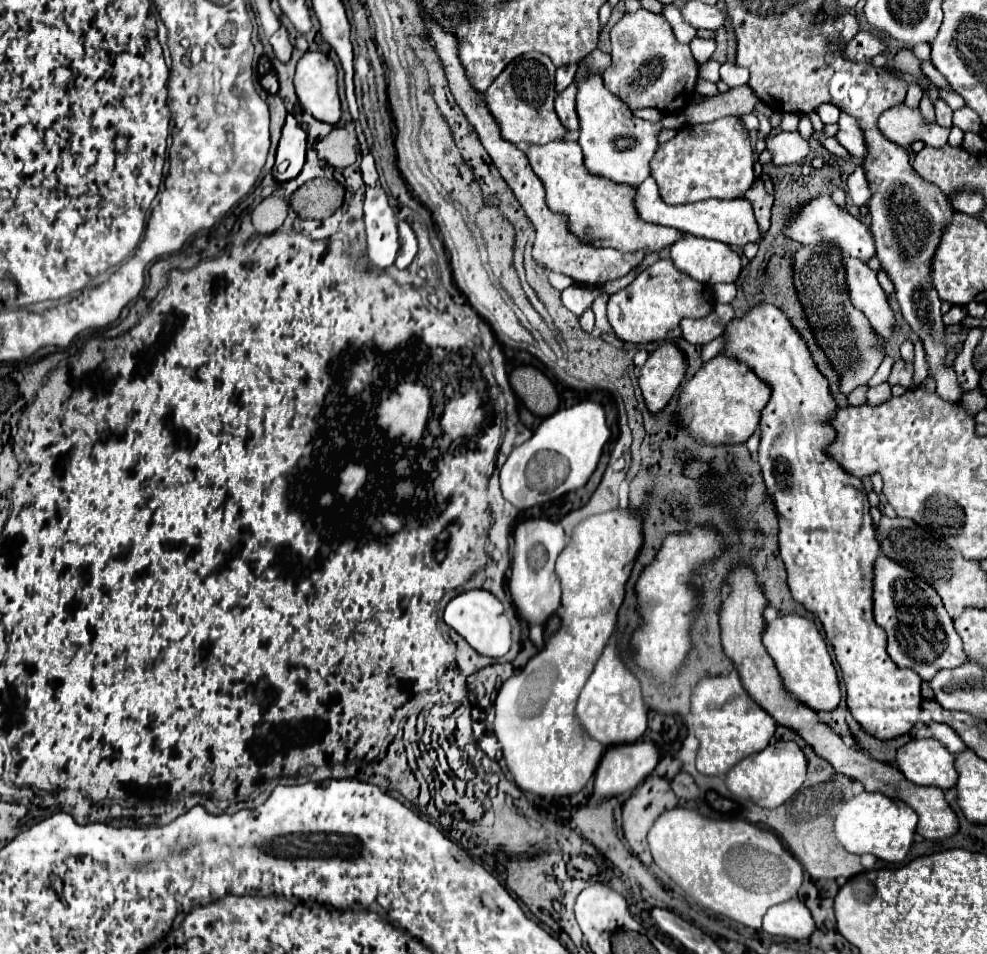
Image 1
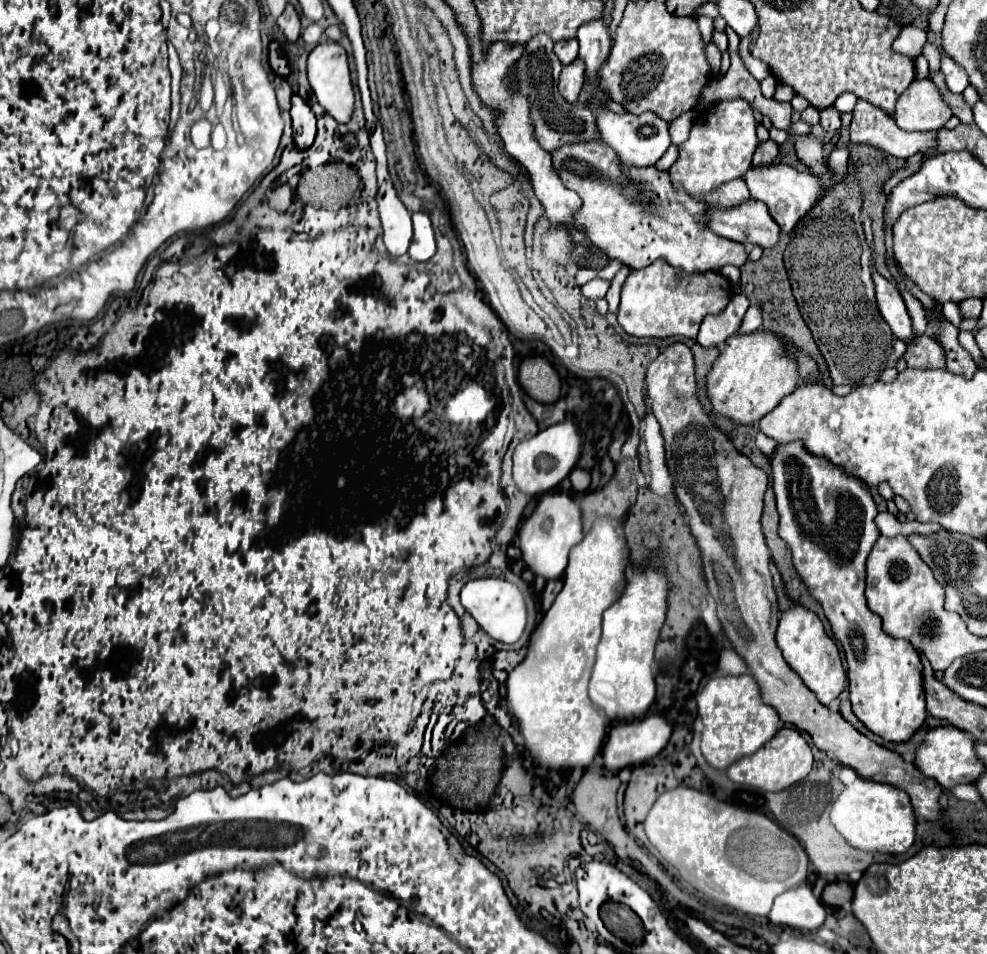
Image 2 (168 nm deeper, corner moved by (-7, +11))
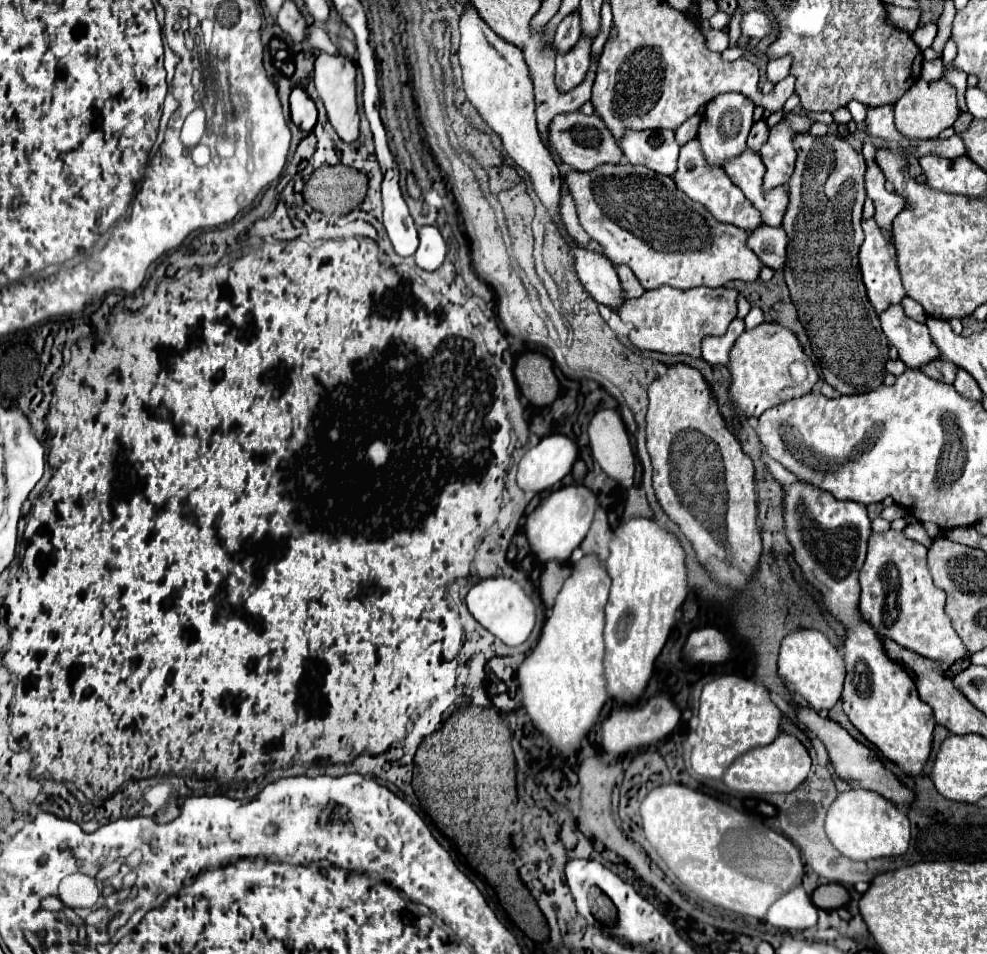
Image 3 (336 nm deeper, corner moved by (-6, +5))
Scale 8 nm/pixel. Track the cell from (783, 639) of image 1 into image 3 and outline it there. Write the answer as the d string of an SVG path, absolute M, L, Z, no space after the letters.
M801 629L787 635L781 643L777 673L787 687L799 693L815 711L831 709L843 691L845 679L845 663L843 655L829 643L829 639L813 629Z

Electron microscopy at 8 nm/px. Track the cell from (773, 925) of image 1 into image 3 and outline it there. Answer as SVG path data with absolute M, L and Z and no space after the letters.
M793 887L767 911L767 921L781 929L809 929L817 925L817 907L803 887Z

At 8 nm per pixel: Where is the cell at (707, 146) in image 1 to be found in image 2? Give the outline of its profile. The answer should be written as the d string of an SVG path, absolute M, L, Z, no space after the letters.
M742 99L722 101L706 109L704 123L696 121L688 141L678 147L678 159L670 167L670 179L676 189L684 189L690 197L704 201L704 197L718 189L724 183L730 183L744 173L752 165L754 151L758 147L756 137L756 121L750 105Z

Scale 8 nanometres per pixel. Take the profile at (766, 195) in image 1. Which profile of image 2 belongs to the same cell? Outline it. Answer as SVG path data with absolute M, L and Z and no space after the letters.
M770 139L770 141L758 145L758 149L756 149L756 153L754 153L752 167L754 167L754 169L762 169L762 167L772 165L776 159L778 159L778 145Z

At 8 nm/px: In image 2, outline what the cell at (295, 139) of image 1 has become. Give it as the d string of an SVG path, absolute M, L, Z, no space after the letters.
M300 95L292 97L290 115L292 115L294 145L298 151L306 151L316 137L316 117L314 117L310 105Z

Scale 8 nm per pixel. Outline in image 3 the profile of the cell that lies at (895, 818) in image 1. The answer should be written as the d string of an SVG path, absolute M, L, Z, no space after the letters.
M849 789L837 795L825 817L825 833L833 847L853 861L903 855L911 839L907 815L901 813L891 801L867 789Z

